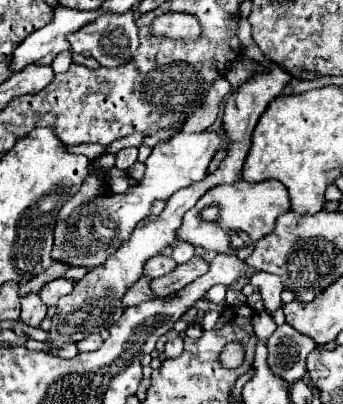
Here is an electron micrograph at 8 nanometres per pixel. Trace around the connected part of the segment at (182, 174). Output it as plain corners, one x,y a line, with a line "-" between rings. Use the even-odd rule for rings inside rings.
211,129
201,133
179,133
169,141
157,143
147,159
145,177
137,187
131,187
121,195
109,193
103,199
77,207
67,221
57,221
53,259
85,267
99,267
105,263
105,259
119,249
117,245
129,239
135,225
149,215
149,207
155,199
167,201
175,191
205,179
211,159
225,147
225,143
225,133

